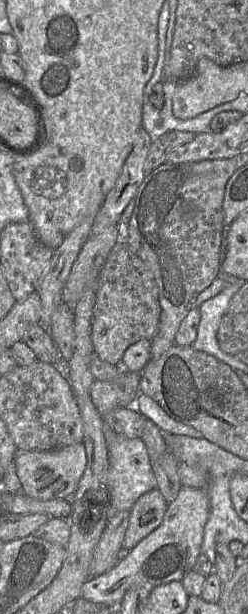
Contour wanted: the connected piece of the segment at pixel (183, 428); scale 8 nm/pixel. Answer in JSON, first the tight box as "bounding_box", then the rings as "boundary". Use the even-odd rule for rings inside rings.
{"bounding_box":[132,393,203,438],"boundary":[[[139,393],[132,405],[144,417],[151,419],[164,433],[186,435],[193,438],[203,437],[197,429],[173,419],[156,401],[144,393]]]}

